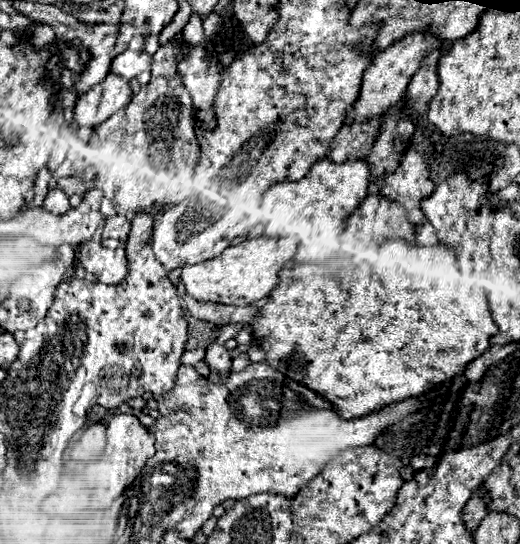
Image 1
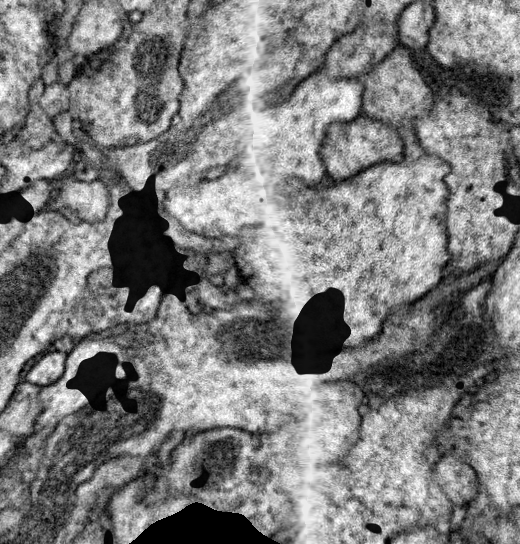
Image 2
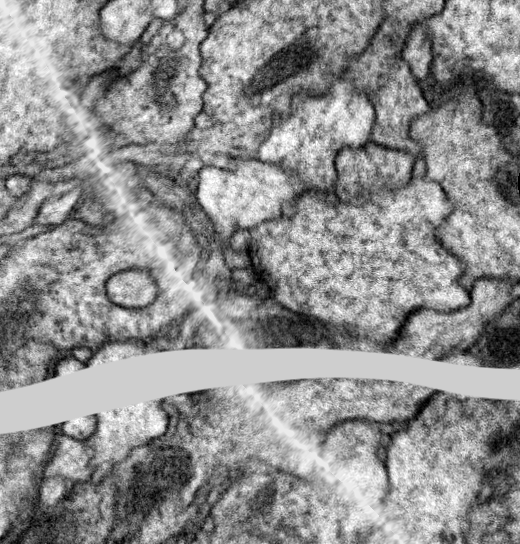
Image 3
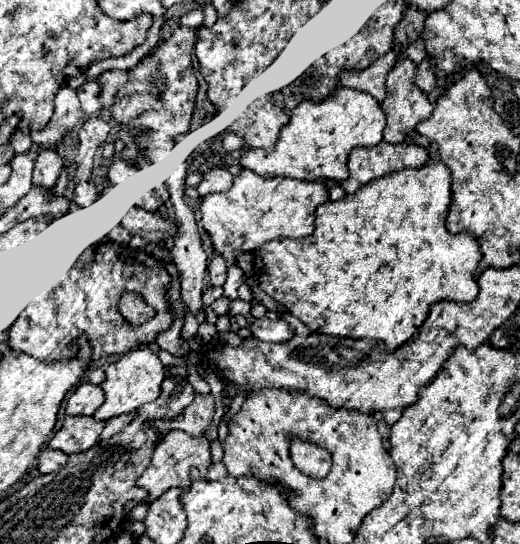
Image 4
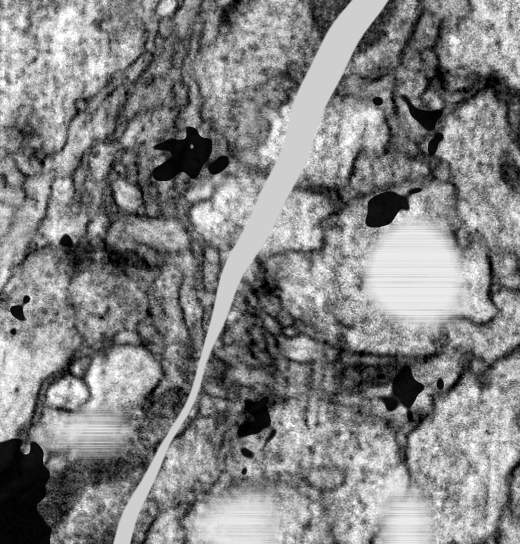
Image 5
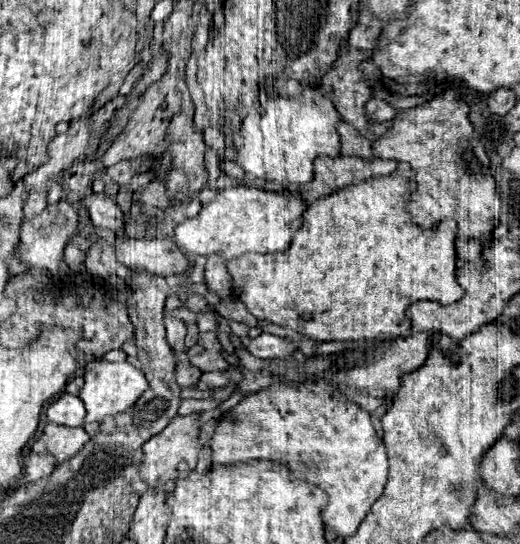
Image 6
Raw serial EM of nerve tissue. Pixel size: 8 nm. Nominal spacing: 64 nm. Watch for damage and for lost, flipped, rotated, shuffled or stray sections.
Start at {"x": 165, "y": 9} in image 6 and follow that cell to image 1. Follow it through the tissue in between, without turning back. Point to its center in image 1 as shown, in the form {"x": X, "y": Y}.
{"x": 129, "y": 65}

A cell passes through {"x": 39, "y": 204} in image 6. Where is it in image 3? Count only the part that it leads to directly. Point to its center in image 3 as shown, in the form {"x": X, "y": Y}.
{"x": 56, "y": 210}

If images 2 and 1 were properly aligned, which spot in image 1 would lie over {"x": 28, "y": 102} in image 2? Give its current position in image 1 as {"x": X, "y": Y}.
{"x": 48, "y": 174}

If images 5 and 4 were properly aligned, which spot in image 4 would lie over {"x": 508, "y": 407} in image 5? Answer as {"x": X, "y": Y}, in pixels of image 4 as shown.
{"x": 493, "y": 393}

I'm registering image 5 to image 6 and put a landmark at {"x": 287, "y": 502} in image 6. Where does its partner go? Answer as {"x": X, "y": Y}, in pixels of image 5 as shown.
{"x": 302, "y": 520}

